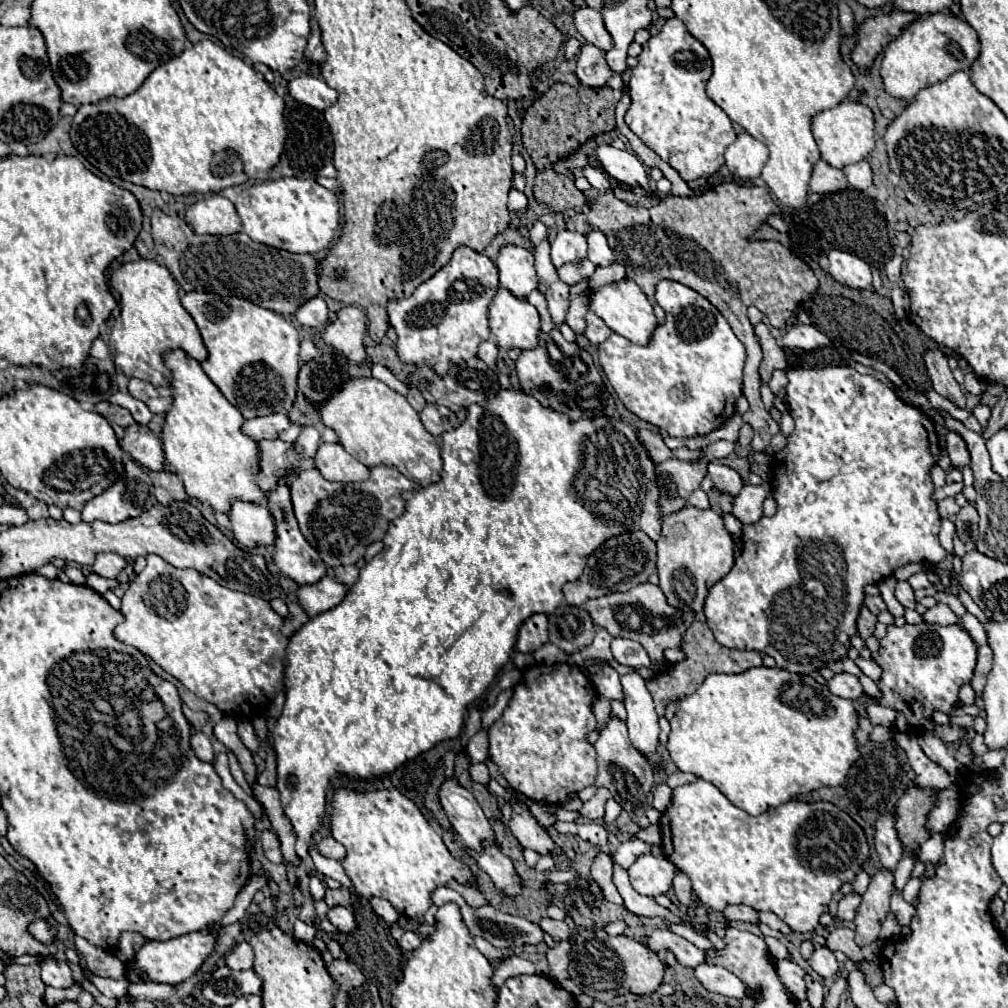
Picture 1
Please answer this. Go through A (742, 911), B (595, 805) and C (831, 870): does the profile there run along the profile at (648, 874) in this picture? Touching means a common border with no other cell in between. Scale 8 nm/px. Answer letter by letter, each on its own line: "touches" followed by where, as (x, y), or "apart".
A: apart
B: apart
C: touches (670, 862)

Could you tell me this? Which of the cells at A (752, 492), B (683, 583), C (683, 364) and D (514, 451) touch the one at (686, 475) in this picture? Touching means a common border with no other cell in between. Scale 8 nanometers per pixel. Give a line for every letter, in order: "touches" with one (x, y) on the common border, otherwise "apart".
A: apart
B: touches (675, 511)
C: apart
D: touches (658, 490)

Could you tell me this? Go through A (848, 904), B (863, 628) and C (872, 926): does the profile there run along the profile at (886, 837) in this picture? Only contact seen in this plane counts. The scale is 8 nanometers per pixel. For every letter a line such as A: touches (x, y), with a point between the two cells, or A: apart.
A: apart
B: apart
C: touches (887, 868)

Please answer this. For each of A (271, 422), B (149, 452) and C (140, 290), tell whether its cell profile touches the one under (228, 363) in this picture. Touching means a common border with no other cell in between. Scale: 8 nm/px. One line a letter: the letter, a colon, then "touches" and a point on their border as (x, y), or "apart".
A: touches (267, 415)
B: apart
C: touches (196, 327)

